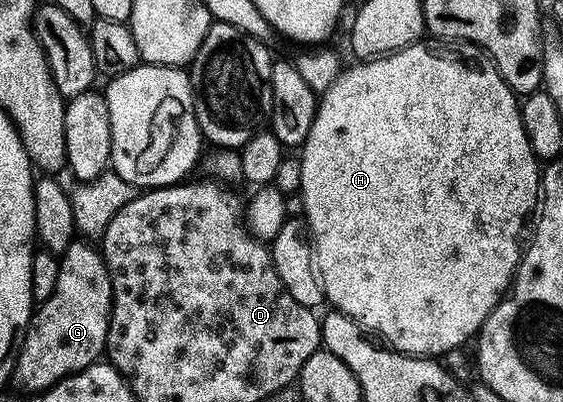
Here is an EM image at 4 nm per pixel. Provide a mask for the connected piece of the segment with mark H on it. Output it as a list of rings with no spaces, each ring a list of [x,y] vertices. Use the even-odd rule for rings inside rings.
[[[421,40],[393,54],[360,60],[355,64],[357,66],[349,70],[348,67],[341,69],[334,82],[319,95],[310,136],[306,136],[298,154],[302,168],[298,198],[304,201],[302,214],[312,229],[316,269],[324,286],[325,299],[333,302],[339,313],[350,316],[365,331],[381,334],[385,338],[383,341],[401,354],[440,356],[436,354],[444,354],[462,345],[467,338],[475,339],[492,309],[508,293],[516,276],[516,267],[520,264],[530,219],[537,213],[541,199],[542,166],[530,148],[518,95],[497,72],[492,59],[473,42]]]

